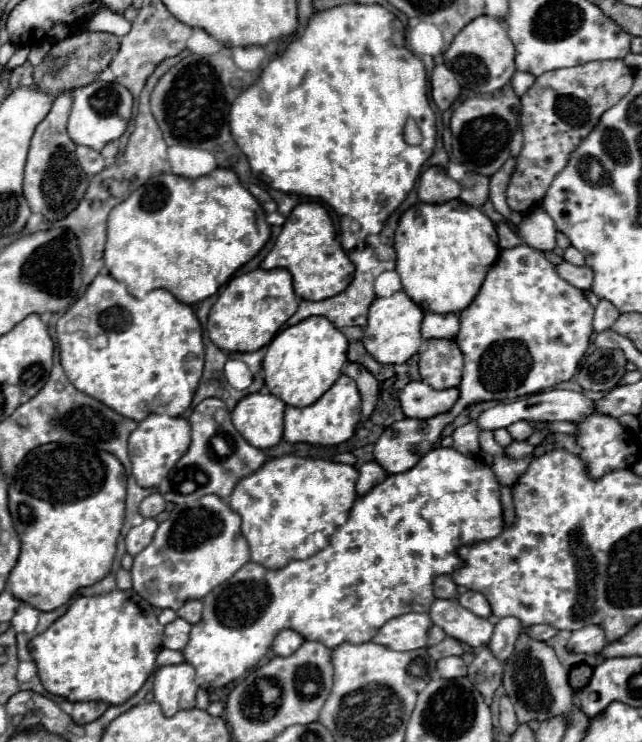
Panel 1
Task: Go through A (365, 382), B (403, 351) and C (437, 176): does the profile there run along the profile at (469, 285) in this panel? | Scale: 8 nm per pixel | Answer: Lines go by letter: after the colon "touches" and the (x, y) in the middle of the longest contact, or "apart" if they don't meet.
A: apart
B: touches (413, 301)
C: touches (438, 204)

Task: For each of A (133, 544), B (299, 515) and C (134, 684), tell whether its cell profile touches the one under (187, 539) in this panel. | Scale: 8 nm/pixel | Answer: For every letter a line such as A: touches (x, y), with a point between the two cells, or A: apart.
A: touches (148, 544)
B: touches (240, 527)
C: touches (144, 599)

